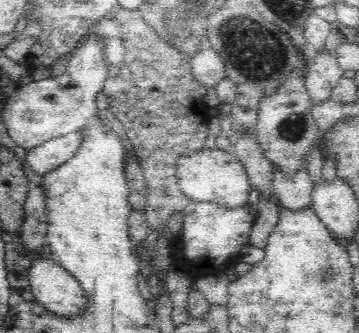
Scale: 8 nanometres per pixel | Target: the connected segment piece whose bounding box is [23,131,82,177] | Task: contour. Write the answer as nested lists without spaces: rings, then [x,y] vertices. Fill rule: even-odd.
[[[80,132],[62,136],[35,148],[26,150],[23,162],[32,170],[32,174],[43,177],[64,164],[73,154],[82,140]]]

